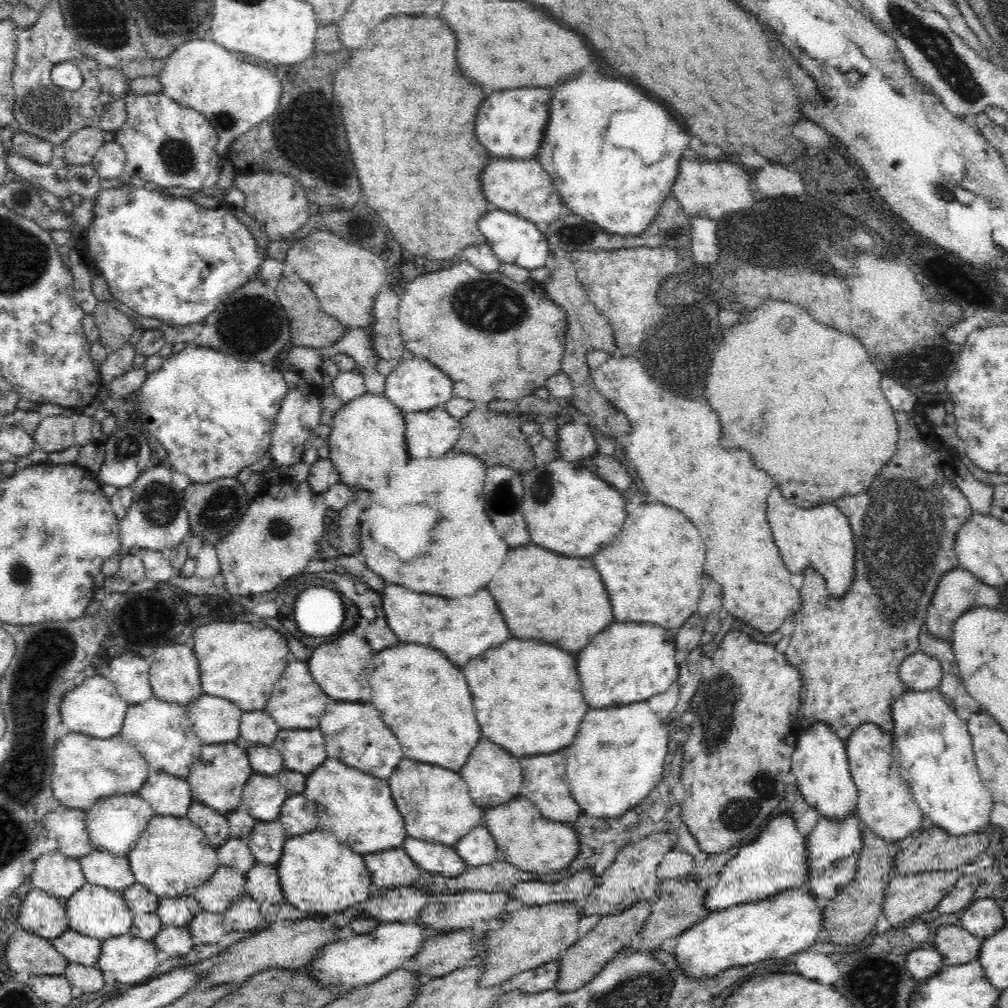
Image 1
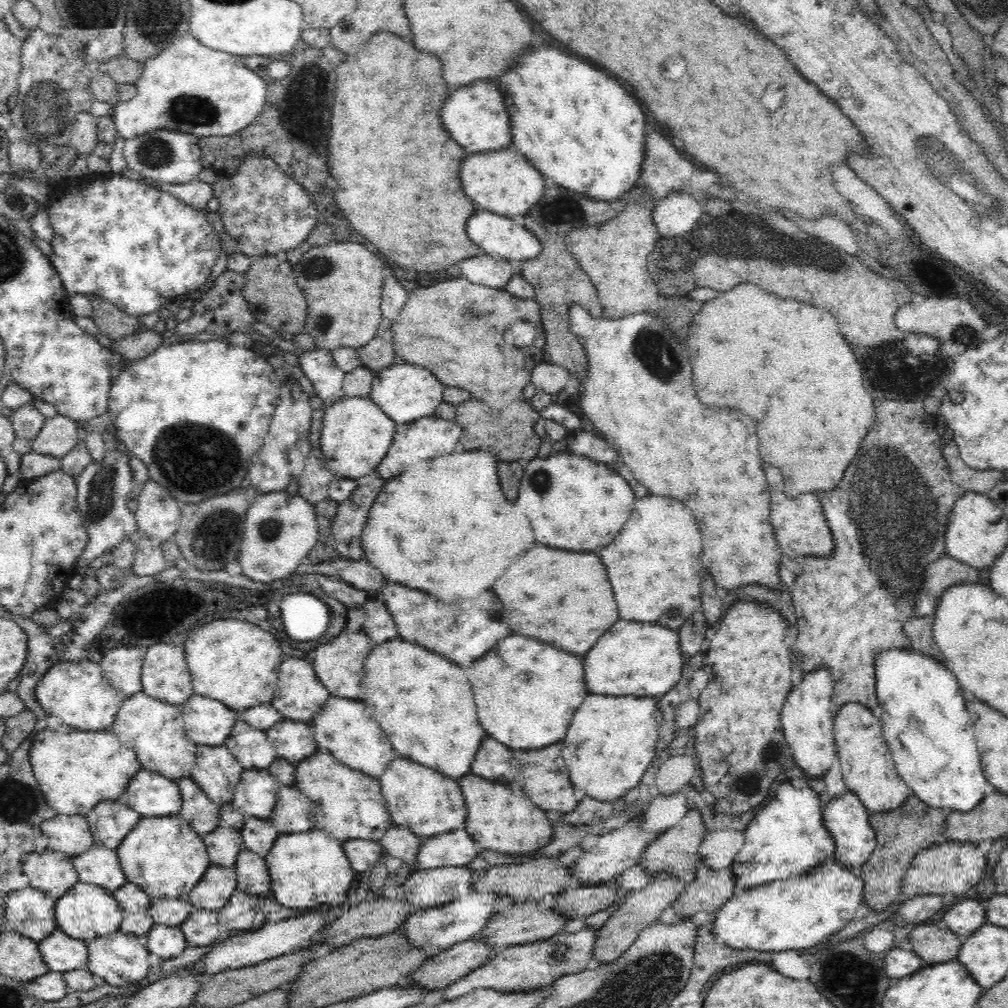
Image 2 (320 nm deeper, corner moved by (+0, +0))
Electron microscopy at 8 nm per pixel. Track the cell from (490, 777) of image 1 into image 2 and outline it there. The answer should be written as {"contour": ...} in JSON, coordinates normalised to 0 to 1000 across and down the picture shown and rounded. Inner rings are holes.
{"contour":[[[480,732],[466,768],[501,779],[504,779],[504,774],[508,774],[510,779],[508,770],[512,770],[512,758],[508,758],[508,744],[488,732]]]}

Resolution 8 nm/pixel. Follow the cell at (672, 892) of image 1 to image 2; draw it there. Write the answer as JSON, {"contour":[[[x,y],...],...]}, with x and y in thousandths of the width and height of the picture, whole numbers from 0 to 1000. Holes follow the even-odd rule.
{"contour":[[[696,855],[690,871],[680,878],[679,885],[667,897],[670,905],[678,912],[694,904],[710,907],[727,889],[729,877],[726,865],[724,860],[706,863]]]}

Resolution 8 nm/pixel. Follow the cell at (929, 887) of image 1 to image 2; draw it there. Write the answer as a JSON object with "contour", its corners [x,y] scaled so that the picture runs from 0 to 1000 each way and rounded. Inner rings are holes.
{"contour":[[[935,832],[935,835],[929,838],[913,842],[905,854],[895,873],[894,887],[898,893],[919,886],[924,888],[957,886],[963,879],[970,879],[974,866],[981,861],[981,854],[970,838],[942,832]]]}

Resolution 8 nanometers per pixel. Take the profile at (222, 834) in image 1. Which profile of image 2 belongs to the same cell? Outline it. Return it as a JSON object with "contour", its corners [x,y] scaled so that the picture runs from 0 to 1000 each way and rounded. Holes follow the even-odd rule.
{"contour":[[[190,771],[176,775],[182,793],[182,800],[177,807],[201,831],[219,817],[219,800],[210,796]]]}

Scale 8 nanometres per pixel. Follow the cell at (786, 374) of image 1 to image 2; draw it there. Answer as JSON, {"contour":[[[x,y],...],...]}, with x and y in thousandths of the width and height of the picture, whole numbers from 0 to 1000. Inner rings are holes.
{"contour":[[[736,280],[697,301],[688,317],[683,345],[688,355],[688,383],[694,397],[702,403],[732,405],[750,419],[754,450],[758,458],[776,466],[781,493],[829,484],[869,413],[867,395],[855,385],[853,361],[831,329],[829,315],[804,302],[770,296]]]}

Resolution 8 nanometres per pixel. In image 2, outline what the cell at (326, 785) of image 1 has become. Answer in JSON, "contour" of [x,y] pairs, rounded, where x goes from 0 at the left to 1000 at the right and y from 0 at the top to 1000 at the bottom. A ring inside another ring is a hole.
{"contour":[[[323,745],[313,748],[294,759],[294,780],[312,800],[312,810],[317,810],[319,823],[331,833],[361,832],[376,835],[389,819],[390,813],[379,789],[378,778],[368,770],[353,766],[333,756]]]}

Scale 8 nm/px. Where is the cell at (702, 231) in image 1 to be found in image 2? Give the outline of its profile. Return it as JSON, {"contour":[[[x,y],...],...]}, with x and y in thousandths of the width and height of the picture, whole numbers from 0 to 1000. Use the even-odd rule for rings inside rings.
{"contour":[[[667,189],[651,198],[646,213],[657,235],[678,235],[688,228],[697,209],[697,203],[685,191]]]}

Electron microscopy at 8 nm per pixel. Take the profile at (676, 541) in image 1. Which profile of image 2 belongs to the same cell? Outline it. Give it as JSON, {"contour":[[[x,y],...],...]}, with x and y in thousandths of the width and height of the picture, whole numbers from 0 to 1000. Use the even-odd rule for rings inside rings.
{"contour":[[[661,492],[631,494],[627,506],[629,506],[629,510],[617,524],[615,532],[611,532],[609,538],[599,542],[595,548],[595,554],[603,565],[603,571],[605,571],[609,589],[611,589],[611,597],[615,601],[615,611],[619,615],[631,615],[631,617],[653,617],[655,621],[663,621],[663,623],[671,625],[694,601],[692,591],[694,591],[696,583],[694,583],[694,577],[657,577],[657,575],[665,575],[671,562],[683,563],[687,567],[683,571],[690,573],[688,560],[692,560],[694,546],[696,546],[694,524],[690,520],[687,508],[675,496],[667,498],[667,494],[661,494]]]}

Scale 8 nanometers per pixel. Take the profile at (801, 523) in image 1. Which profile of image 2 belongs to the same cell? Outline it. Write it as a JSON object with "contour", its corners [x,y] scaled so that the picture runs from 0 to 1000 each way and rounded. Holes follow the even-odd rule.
{"contour":[[[758,460],[758,470],[764,482],[764,518],[770,529],[771,541],[775,544],[775,558],[782,561],[788,567],[794,566],[794,562],[789,556],[795,552],[820,553],[828,545],[825,527],[821,522],[819,513],[811,490],[796,489],[790,494],[781,493],[778,488],[778,474],[770,462]]]}

